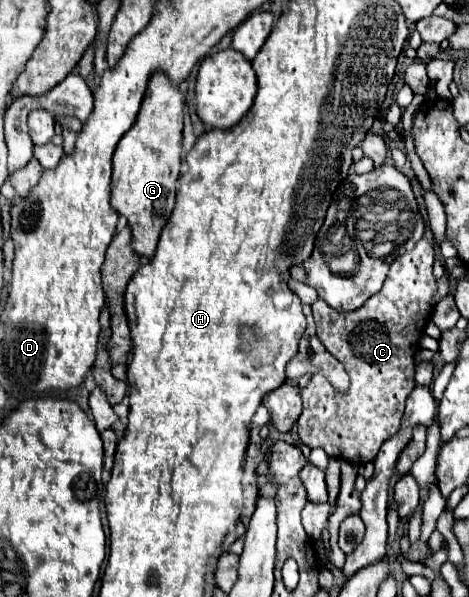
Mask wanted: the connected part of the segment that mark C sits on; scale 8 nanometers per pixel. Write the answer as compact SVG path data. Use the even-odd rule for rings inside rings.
M423 237L415 249L407 251L405 255L397 257L391 263L391 269L387 273L387 279L383 283L383 289L365 301L363 307L339 313L333 307L329 307L323 299L317 299L313 307L313 317L317 323L317 337L325 345L325 349L343 363L351 387L347 393L333 391L331 383L325 377L313 375L309 385L301 389L303 399L303 413L297 421L299 425L299 439L315 449L321 447L329 457L345 459L357 467L365 463L373 463L377 457L377 451L385 439L395 435L399 429L405 399L411 395L411 389L415 387L413 375L415 375L415 353L417 353L417 341L423 335L423 329L427 325L427 319L433 311L433 297L437 293L437 279L433 275L433 247L427 237Z

